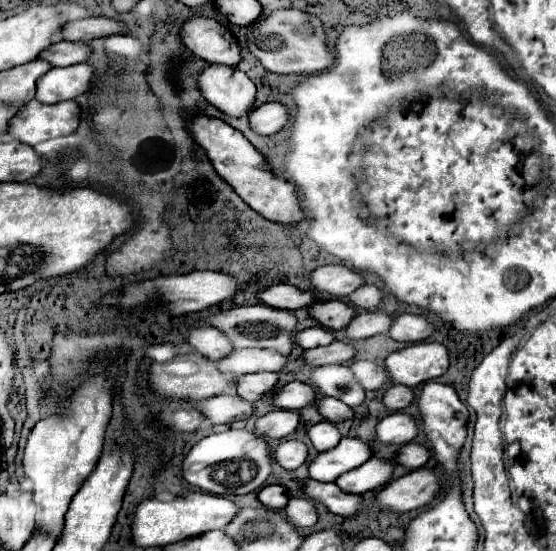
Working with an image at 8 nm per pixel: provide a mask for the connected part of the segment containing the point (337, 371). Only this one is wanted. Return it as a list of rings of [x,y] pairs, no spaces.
[[[343,364],[319,366],[311,372],[311,380],[325,396],[339,398],[351,408],[359,406],[365,400],[365,388],[359,384],[349,366]]]

